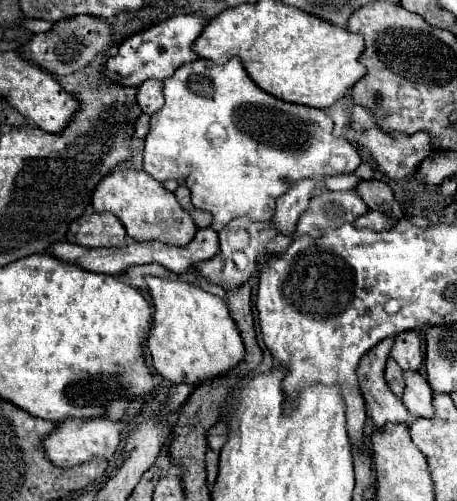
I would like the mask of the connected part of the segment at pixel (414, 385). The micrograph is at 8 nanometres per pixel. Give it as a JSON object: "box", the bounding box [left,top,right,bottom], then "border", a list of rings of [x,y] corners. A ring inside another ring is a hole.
{"box":[404,371,432,417],"border":[[[404,371],[404,405],[414,417],[432,417],[432,389],[418,371]]]}

